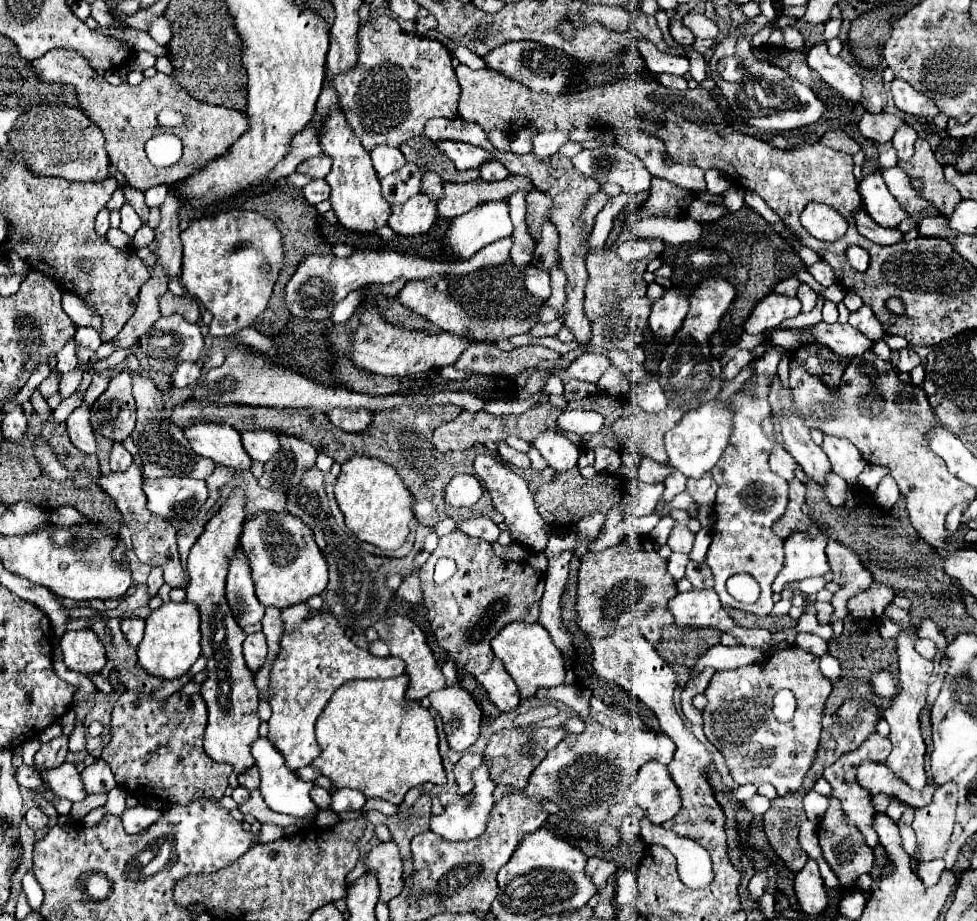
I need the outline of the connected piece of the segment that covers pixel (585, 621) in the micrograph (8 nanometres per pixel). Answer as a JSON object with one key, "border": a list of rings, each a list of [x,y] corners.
{"border":[[[626,537],[622,543],[608,547],[604,551],[588,551],[580,561],[578,571],[578,593],[576,593],[576,613],[578,613],[578,627],[590,637],[608,637],[610,631],[624,627],[624,625],[638,625],[640,633],[652,643],[662,641],[664,625],[672,625],[672,613],[668,609],[668,601],[676,595],[676,583],[666,571],[666,561],[658,555],[654,543],[650,539]]]}

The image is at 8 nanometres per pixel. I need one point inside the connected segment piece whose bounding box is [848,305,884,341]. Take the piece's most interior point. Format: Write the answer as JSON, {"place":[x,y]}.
{"place":[863,319]}

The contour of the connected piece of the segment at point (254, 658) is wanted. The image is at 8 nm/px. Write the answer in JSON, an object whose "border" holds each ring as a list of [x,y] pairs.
{"border":[[[262,631],[246,635],[246,639],[244,639],[244,659],[246,659],[246,665],[252,673],[256,673],[264,665],[266,653],[268,653],[268,647],[266,647],[266,637],[264,637]]]}

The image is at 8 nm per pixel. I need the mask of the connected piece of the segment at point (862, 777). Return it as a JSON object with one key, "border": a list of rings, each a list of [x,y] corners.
{"border":[[[864,761],[858,767],[856,779],[862,787],[866,787],[872,795],[876,793],[886,793],[892,795],[900,801],[904,801],[910,807],[924,807],[932,801],[934,791],[938,789],[936,783],[928,783],[924,789],[916,791],[910,785],[906,785],[902,779],[894,777],[894,773],[890,773],[890,769],[884,763],[874,763],[874,761]]]}

